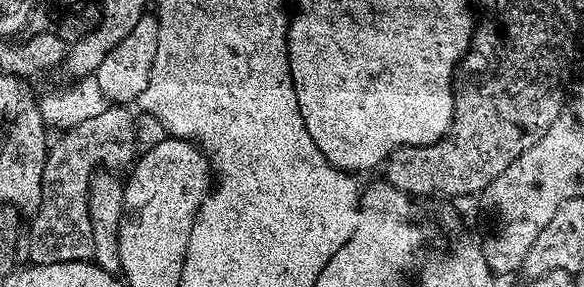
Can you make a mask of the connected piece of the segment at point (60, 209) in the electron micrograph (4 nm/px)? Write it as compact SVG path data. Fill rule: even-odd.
M109 104L99 115L85 120L77 127L71 127L60 135L58 142L48 147L43 168L43 192L39 208L33 215L29 226L29 259L34 266L43 264L63 264L64 262L88 262L93 256L93 237L91 236L91 216L89 215L89 185L99 168L110 162L113 166L132 167L137 150L137 126L121 104Z

